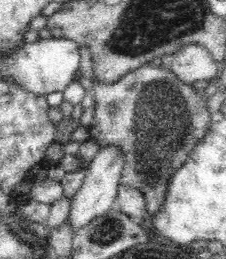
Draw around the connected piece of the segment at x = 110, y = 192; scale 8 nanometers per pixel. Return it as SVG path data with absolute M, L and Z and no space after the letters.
M109 146L108 148L100 148L100 152L94 157L92 163L87 168L84 168L86 171L84 183L71 197L72 201L67 218L67 222L75 235L80 227L88 225L94 218L104 215L106 211L110 211L115 207L115 199L121 184L120 179L124 163L124 153L120 151L120 148Z

